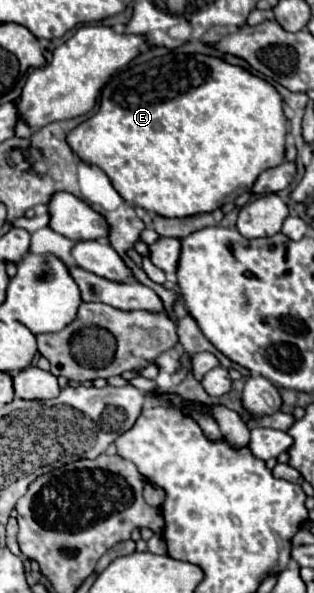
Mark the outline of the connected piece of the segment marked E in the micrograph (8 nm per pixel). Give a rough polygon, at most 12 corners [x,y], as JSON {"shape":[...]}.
{"shape":[[155,51],[67,141],[129,203],[211,213],[285,159],[283,99]]}

